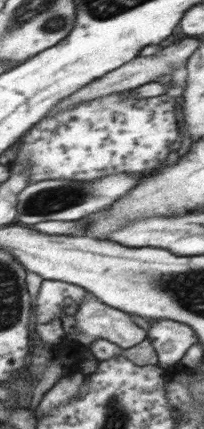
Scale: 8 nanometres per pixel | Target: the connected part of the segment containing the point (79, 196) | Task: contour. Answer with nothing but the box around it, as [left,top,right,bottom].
[16,174,147,224]

